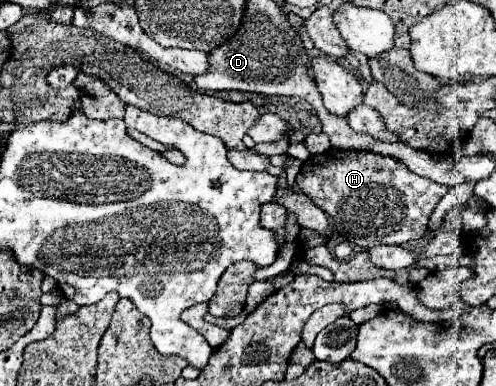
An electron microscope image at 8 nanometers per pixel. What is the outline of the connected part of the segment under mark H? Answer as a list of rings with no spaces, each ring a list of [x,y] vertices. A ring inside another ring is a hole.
[[[337,151],[309,157],[297,173],[297,187],[333,221],[333,229],[361,249],[373,245],[405,245],[421,239],[433,207],[449,187],[409,171],[393,157],[371,151]]]

